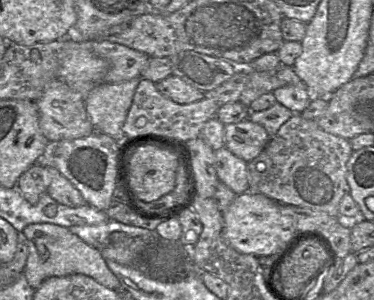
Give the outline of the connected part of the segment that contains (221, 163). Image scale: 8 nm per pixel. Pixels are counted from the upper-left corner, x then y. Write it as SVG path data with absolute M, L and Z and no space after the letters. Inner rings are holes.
M224 146L214 151L214 163L219 182L228 186L236 195L249 191L247 162Z

